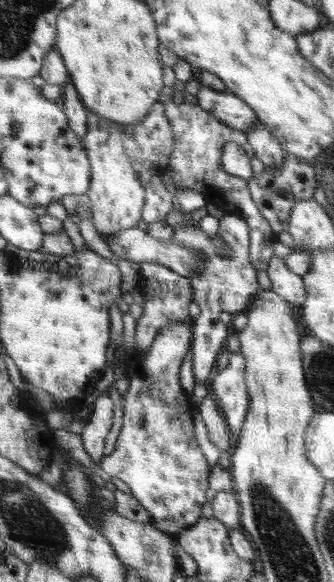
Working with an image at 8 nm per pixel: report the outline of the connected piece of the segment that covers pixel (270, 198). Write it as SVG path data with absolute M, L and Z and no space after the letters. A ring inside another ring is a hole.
M284 154L283 163L278 168L266 168L261 175L252 175L248 181L248 190L251 199L257 205L263 218L273 228L277 241L295 248L295 239L289 234L290 214L295 203L300 200L313 199L318 188L316 170L306 162L293 154Z

